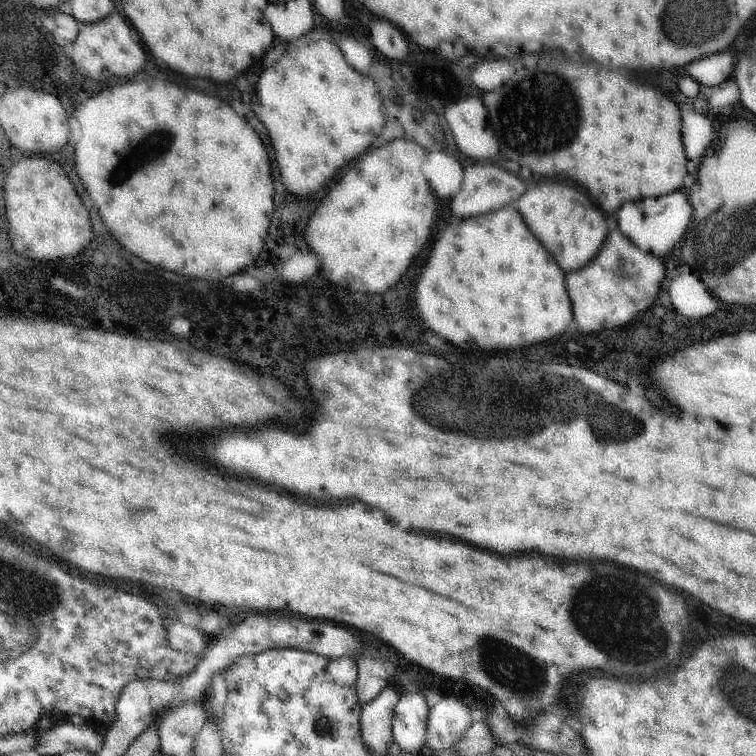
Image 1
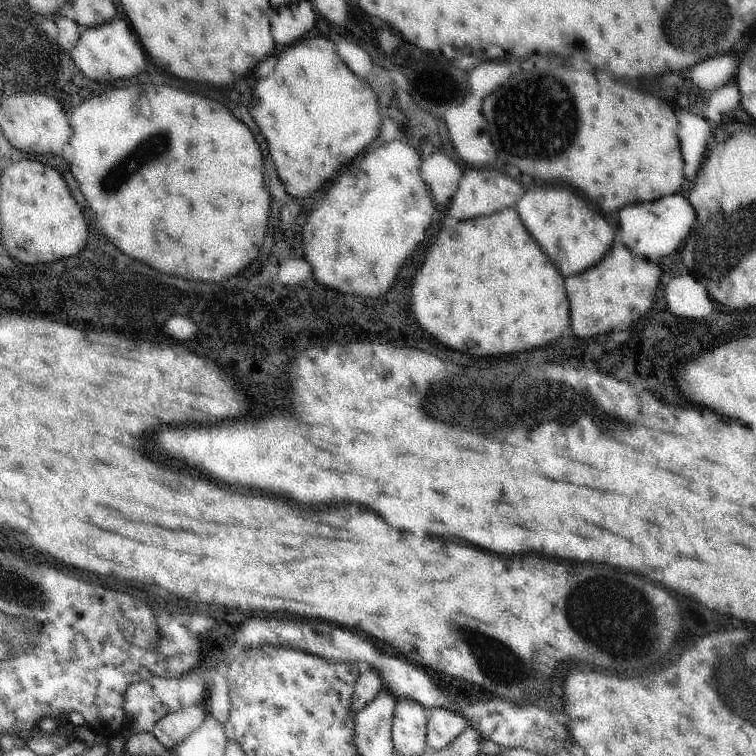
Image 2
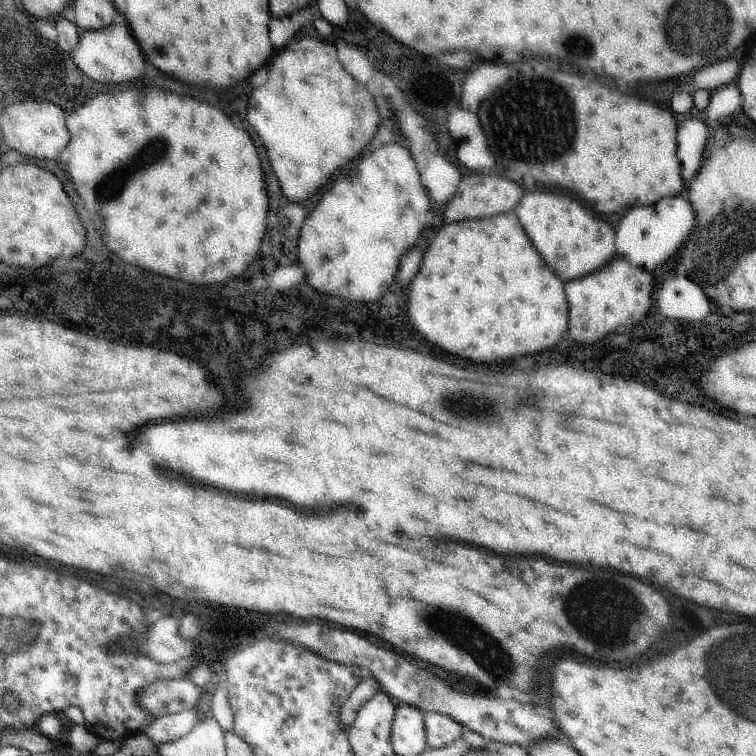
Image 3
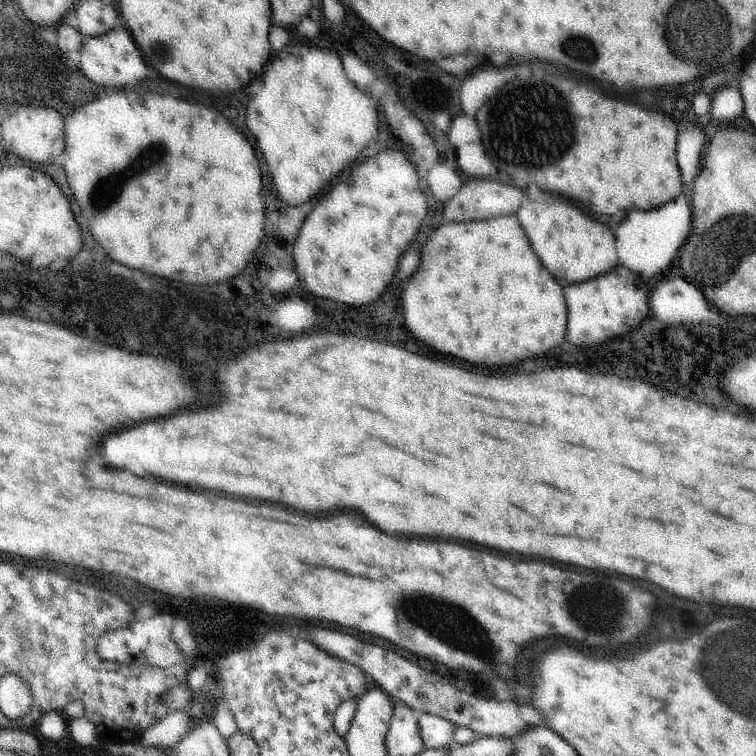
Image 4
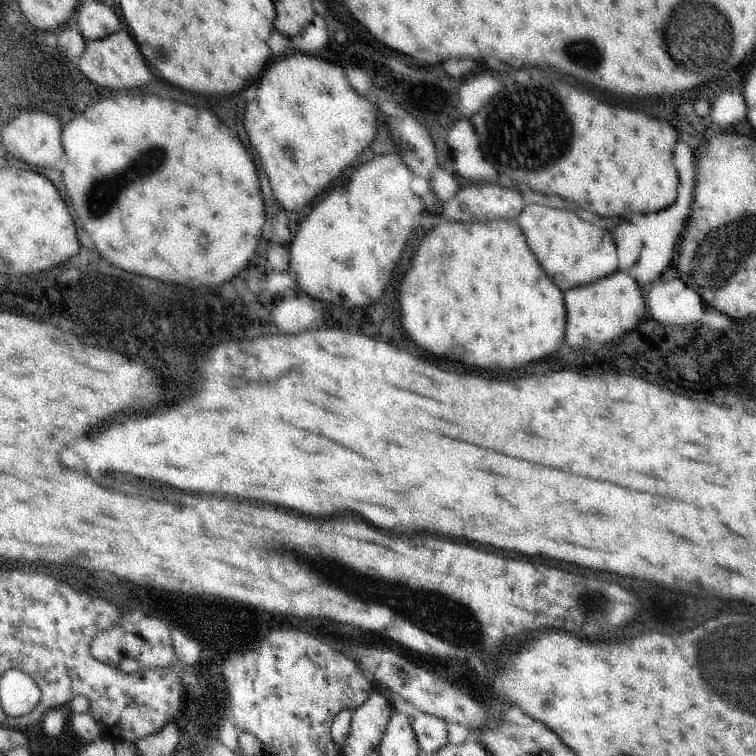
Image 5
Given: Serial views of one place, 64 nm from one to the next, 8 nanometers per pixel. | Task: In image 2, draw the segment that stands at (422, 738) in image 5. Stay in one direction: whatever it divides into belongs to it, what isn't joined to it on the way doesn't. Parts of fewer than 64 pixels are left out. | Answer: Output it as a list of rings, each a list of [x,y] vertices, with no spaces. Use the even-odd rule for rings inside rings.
[[[431,708],[425,710],[425,716],[427,716],[427,748],[431,750],[443,750],[455,738],[459,738],[461,732],[469,726],[469,722],[461,718],[459,712],[449,708]]]

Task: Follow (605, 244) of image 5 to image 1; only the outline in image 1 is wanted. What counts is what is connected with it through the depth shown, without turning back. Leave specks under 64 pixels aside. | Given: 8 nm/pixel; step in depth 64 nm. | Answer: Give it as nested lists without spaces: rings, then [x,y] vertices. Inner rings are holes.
[[[545,180],[543,184],[537,184],[529,192],[525,192],[515,204],[523,214],[531,234],[555,258],[557,266],[563,272],[577,272],[585,264],[589,264],[589,260],[597,256],[607,236],[607,226],[601,212],[589,202],[585,194],[577,192],[569,184]]]

